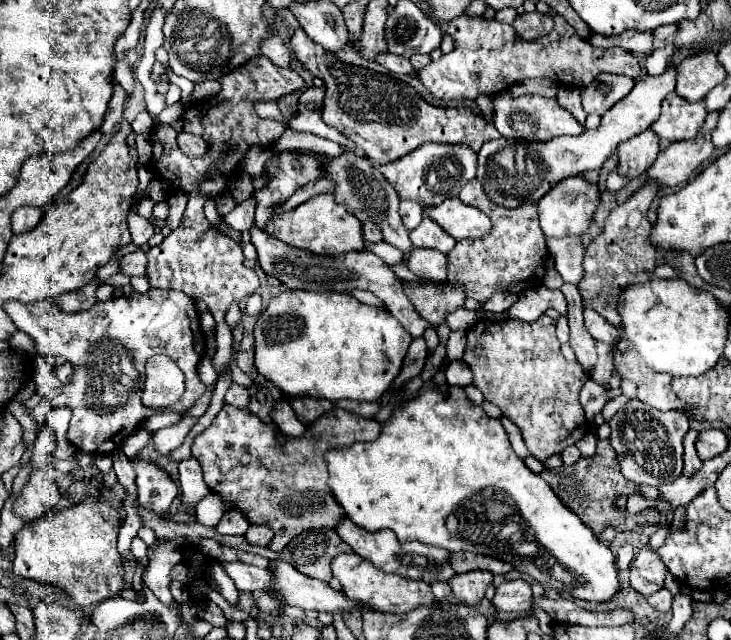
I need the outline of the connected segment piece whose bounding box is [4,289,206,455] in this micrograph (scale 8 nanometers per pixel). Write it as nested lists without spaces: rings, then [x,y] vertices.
[[[150,289],[148,293],[130,293],[116,297],[112,301],[98,301],[88,311],[78,313],[64,313],[60,307],[50,299],[34,305],[24,305],[20,301],[10,301],[4,305],[10,319],[16,323],[16,327],[24,333],[28,333],[40,351],[40,355],[56,355],[72,363],[74,377],[70,383],[42,383],[38,385],[38,393],[44,401],[50,403],[50,407],[68,407],[72,409],[70,429],[68,429],[68,441],[86,453],[114,453],[114,449],[122,445],[122,441],[132,435],[138,425],[156,413],[156,409],[150,409],[142,403],[142,383],[144,383],[144,365],[150,355],[166,353],[172,357],[178,367],[186,373],[186,391],[182,397],[182,411],[190,409],[198,397],[206,391],[206,387],[200,383],[198,377],[198,363],[204,357],[206,351],[206,337],[200,327],[200,315],[194,305],[194,301],[184,295],[182,291],[160,291]]]

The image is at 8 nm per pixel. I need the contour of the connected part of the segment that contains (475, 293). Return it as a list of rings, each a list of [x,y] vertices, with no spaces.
[[[476,179],[464,185],[460,199],[484,211],[492,219],[492,231],[482,239],[464,239],[456,243],[456,247],[448,253],[448,283],[462,285],[464,295],[476,299],[478,303],[484,303],[498,291],[520,293],[524,289],[540,287],[546,271],[548,249],[546,237],[538,225],[536,205],[522,205],[512,211],[498,207],[488,201],[482,185]]]

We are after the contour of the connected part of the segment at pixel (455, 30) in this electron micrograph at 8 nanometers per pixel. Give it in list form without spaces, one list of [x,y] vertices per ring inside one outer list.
[[[458,15],[450,21],[440,21],[436,17],[432,17],[432,21],[438,23],[444,33],[452,35],[456,43],[452,53],[442,55],[438,61],[432,61],[424,69],[416,71],[420,83],[436,99],[456,101],[476,99],[478,95],[496,95],[508,89],[512,83],[532,77],[550,77],[566,87],[586,87],[588,83],[592,83],[592,79],[596,79],[598,73],[626,75],[632,79],[638,79],[642,75],[642,67],[636,55],[620,47],[592,47],[590,43],[580,39],[574,27],[568,25],[566,19],[560,15],[556,15],[554,31],[536,41],[520,39],[512,25],[500,23],[496,19]]]

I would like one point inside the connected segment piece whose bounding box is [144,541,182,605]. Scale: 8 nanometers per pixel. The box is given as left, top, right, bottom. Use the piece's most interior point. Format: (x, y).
(166, 555)

